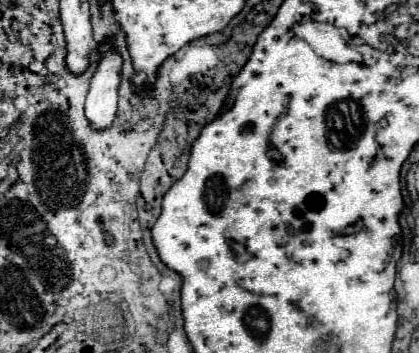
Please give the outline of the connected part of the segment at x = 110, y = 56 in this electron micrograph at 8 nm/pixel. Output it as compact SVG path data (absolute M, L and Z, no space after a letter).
M105 37L97 45L99 63L91 77L91 87L85 101L85 115L95 129L105 129L113 123L117 111L117 89L121 83L123 59L115 49L115 39Z

